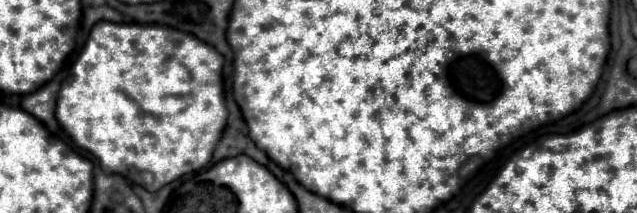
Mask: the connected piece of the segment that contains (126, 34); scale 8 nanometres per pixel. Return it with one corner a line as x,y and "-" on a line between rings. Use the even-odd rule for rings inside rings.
98,21
90,31
90,37
86,41
84,51
80,53
78,61
74,63
71,75
61,86
60,93
58,93
58,103
56,103
56,119
70,133
70,137
74,139
74,143
78,147
90,151
100,161
104,171
132,175
134,177
132,181
136,181
138,185
142,185
148,191
156,191
156,189
176,181
178,177
192,173
192,171
198,171
210,163
212,151
220,140
220,135
222,135
224,125
226,125
226,117
228,117
228,109
226,109
224,95
222,95
222,61
224,61
222,55
216,49
212,51
212,47
208,47
208,43
200,41
198,37
194,37
190,33
184,33
184,31
172,27

